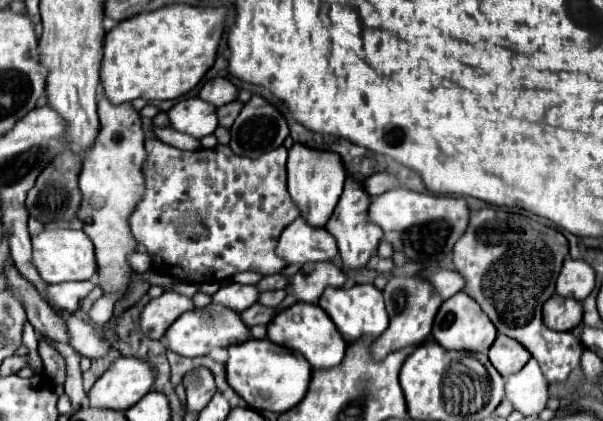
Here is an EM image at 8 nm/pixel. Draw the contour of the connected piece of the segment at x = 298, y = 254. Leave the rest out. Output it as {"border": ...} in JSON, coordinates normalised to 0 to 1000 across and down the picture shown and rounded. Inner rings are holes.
{"border":[[[493,515],[463,563],[459,606],[479,629],[512,625],[512,620],[552,620],[559,606],[556,568],[546,563],[542,544],[522,544],[509,534],[502,515]]]}

